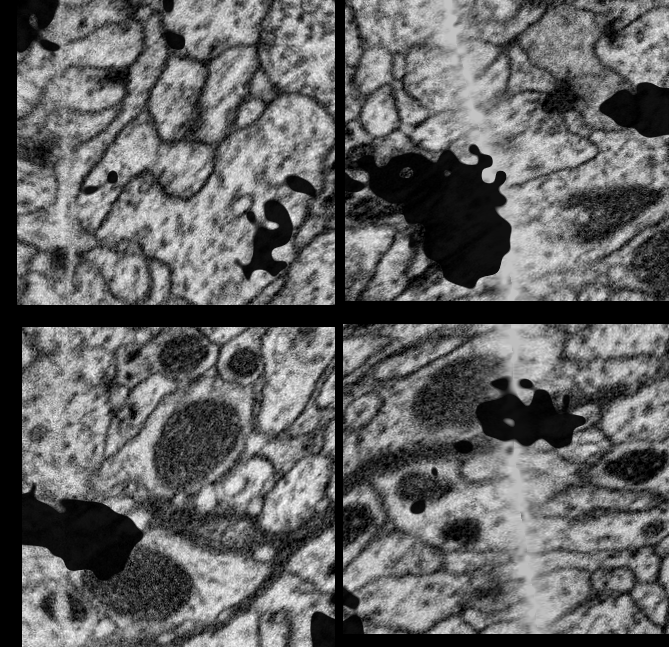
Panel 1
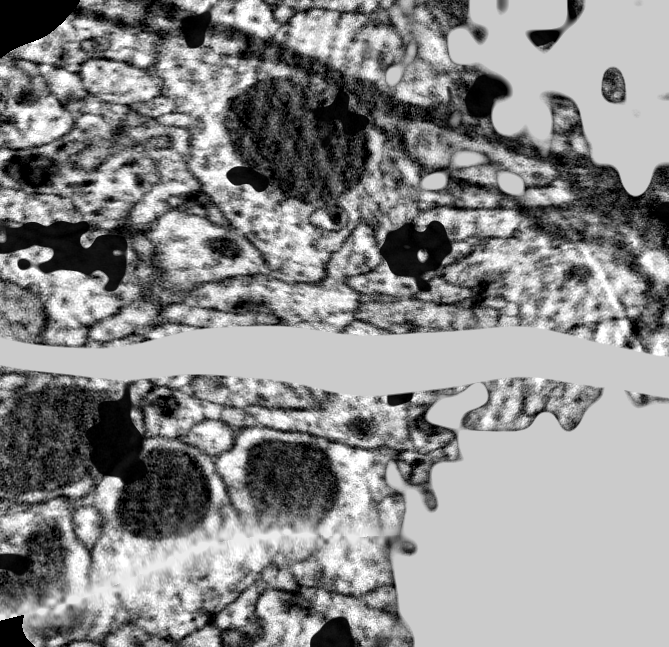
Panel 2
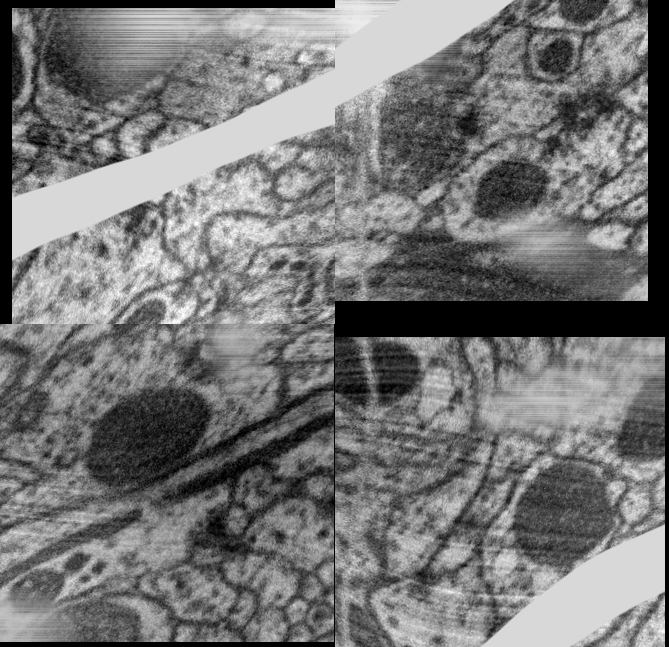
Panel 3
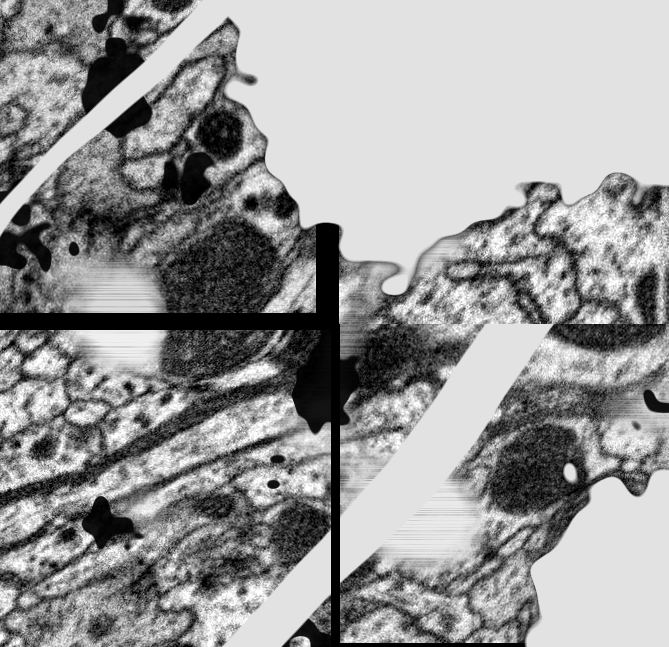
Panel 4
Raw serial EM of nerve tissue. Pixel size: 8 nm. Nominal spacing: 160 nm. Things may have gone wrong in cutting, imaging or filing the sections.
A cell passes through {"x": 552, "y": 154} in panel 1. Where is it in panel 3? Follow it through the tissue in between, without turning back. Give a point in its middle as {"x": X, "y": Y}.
{"x": 191, "y": 203}

